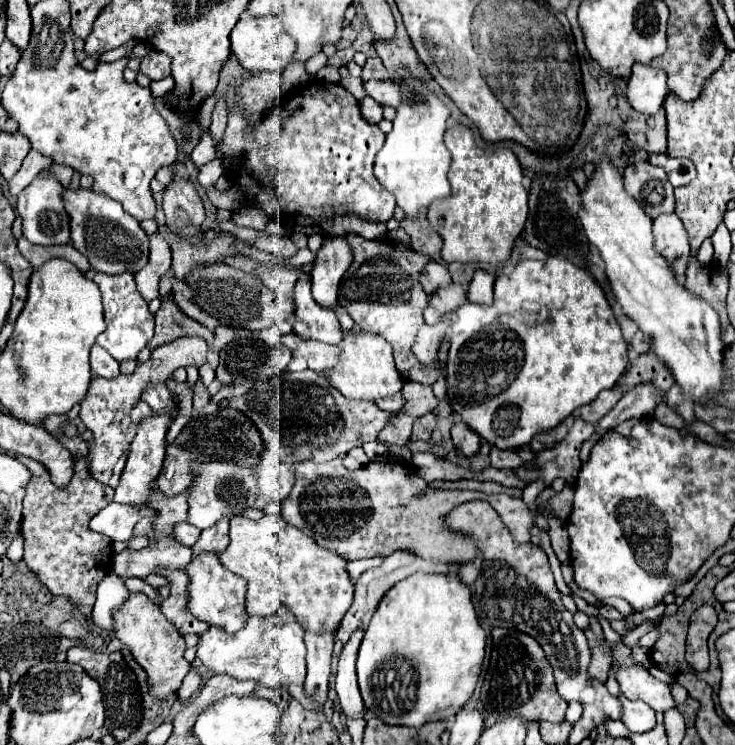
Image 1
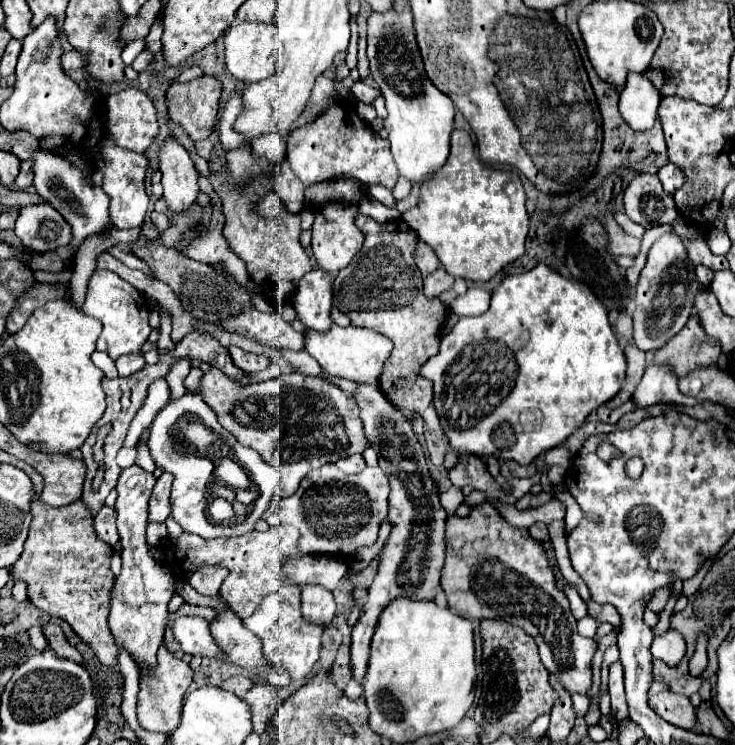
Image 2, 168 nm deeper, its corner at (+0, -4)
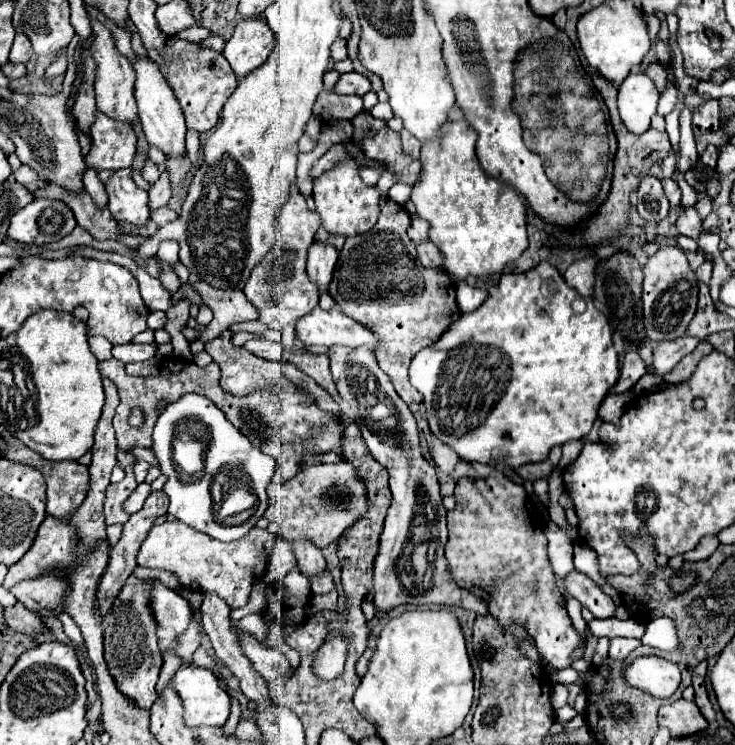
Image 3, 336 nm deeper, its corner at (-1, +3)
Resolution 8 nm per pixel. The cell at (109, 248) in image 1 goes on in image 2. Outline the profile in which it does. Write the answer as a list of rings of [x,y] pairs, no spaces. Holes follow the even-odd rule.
[[[39,149],[31,157],[35,161],[35,191],[49,201],[71,225],[71,235],[77,243],[83,243],[91,235],[107,233],[113,227],[111,215],[109,215],[109,195],[97,185],[91,183],[91,177],[79,171],[77,167],[69,165],[65,159],[61,159],[57,153],[49,149]]]

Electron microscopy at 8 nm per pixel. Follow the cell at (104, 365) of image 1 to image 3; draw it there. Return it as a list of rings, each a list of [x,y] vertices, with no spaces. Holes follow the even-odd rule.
[[[90,336],[88,338],[88,346],[90,346],[90,352],[98,358],[98,360],[108,360],[112,358],[112,344],[104,338],[104,336]]]

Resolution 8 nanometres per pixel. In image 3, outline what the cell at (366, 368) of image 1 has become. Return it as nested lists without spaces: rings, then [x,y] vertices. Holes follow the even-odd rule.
[[[316,306],[310,314],[302,316],[302,320],[296,322],[296,336],[304,344],[320,344],[326,348],[332,344],[350,348],[366,344],[374,350],[378,344],[374,332],[344,316],[338,306],[334,306],[332,310],[322,310],[320,306]]]

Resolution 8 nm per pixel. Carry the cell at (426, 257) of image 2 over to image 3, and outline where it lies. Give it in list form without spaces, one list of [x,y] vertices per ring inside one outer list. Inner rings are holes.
[[[418,214],[412,216],[412,224],[410,224],[410,228],[408,228],[408,236],[410,236],[416,244],[428,240],[428,224],[426,224],[426,220],[422,220]]]

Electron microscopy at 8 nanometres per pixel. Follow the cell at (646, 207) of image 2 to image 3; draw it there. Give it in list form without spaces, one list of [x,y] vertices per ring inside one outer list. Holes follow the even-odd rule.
[[[654,176],[642,178],[636,196],[638,196],[638,202],[636,202],[638,214],[646,222],[660,222],[668,216],[668,210],[670,210],[668,198],[666,198],[666,194],[662,190],[662,182],[658,178],[654,178]]]

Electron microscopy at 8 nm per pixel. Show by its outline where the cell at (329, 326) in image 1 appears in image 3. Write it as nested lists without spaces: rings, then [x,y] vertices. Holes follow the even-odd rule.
[[[312,242],[312,246],[308,248],[308,274],[320,288],[328,286],[336,260],[338,252],[332,244]]]

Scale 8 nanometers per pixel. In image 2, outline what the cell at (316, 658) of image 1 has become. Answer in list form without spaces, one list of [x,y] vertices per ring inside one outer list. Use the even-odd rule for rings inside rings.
[[[319,585],[305,587],[301,593],[301,613],[307,623],[327,629],[335,617],[335,601],[331,591]]]

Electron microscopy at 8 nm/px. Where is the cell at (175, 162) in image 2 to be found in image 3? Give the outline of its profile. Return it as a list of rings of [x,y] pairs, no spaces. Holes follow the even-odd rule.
[[[134,56],[132,68],[136,72],[134,82],[134,96],[138,102],[138,114],[142,122],[142,130],[146,134],[146,140],[150,146],[158,146],[166,156],[182,156],[186,152],[184,140],[186,140],[186,124],[182,106],[178,104],[178,98],[174,96],[170,84],[166,84],[166,78],[162,76],[156,62],[152,62],[146,56]]]

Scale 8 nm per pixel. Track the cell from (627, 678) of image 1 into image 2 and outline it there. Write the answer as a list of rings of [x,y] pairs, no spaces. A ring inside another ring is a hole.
[[[663,691],[657,695],[649,695],[649,707],[669,721],[671,725],[677,725],[681,729],[693,729],[695,725],[695,709],[685,695],[677,695],[671,691]]]

